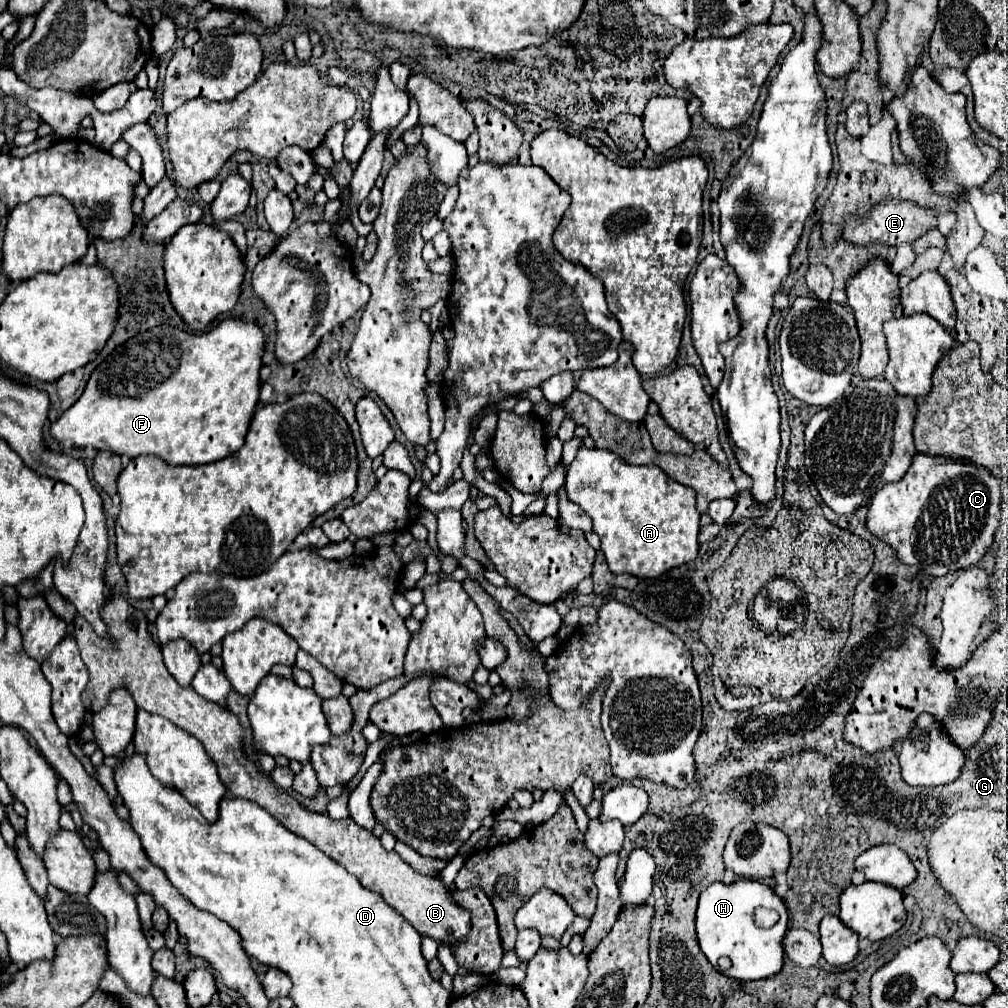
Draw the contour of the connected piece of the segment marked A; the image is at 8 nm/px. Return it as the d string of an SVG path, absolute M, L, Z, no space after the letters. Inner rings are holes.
M580 448L566 476L566 494L570 502L578 504L590 518L592 530L600 536L600 548L606 556L608 568L614 574L632 574L638 578L658 578L670 568L692 562L698 554L700 514L694 502L694 490L668 482L670 478L658 466L632 466L612 452Z

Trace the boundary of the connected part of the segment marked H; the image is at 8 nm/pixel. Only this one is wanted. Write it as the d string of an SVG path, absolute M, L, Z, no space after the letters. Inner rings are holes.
M738 878L732 884L714 882L708 888L704 888L700 894L698 912L696 912L696 936L700 950L706 954L708 962L714 968L718 968L716 962L720 956L728 956L732 960L732 966L722 974L736 980L760 980L774 976L782 970L782 962L784 962L782 938L786 934L786 920L788 914L784 902L764 882L744 880L744 878ZM758 906L774 908L780 914L778 924L774 924L768 930L754 926L752 910Z

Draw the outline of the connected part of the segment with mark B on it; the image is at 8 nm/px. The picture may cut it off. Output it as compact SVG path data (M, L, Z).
M122 594L108 596L106 606L102 606L102 620L108 628L106 638L90 632L90 624L80 614L76 614L74 632L70 632L70 636L78 642L78 650L90 672L90 680L82 692L82 704L88 712L98 712L104 708L114 686L126 688L132 694L136 706L174 722L178 728L186 730L190 736L202 742L208 756L218 766L220 780L232 798L244 798L266 808L266 812L272 814L290 832L306 838L328 858L342 864L360 880L364 888L380 894L384 902L398 910L398 914L402 914L420 934L432 936L434 940L446 944L466 938L470 932L470 912L452 900L450 888L444 888L440 878L418 874L396 852L386 852L380 840L374 838L372 832L360 828L352 818L332 820L330 816L302 808L290 794L278 790L268 780L268 776L260 774L242 752L242 726L238 718L224 706L200 698L192 686L180 686L170 676L162 662L160 644L154 642L148 632L146 616L138 608L132 608Z

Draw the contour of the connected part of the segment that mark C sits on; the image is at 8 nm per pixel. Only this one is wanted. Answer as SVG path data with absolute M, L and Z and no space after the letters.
M916 454L900 482L874 494L866 526L892 546L902 564L916 566L930 576L964 570L982 560L1000 526L1000 480L974 464Z

